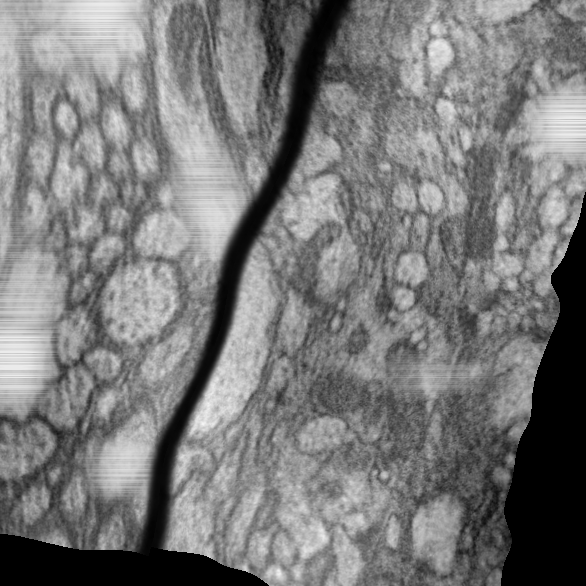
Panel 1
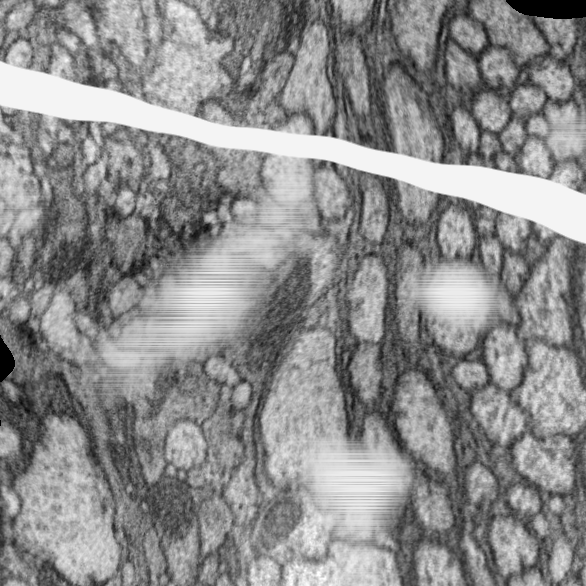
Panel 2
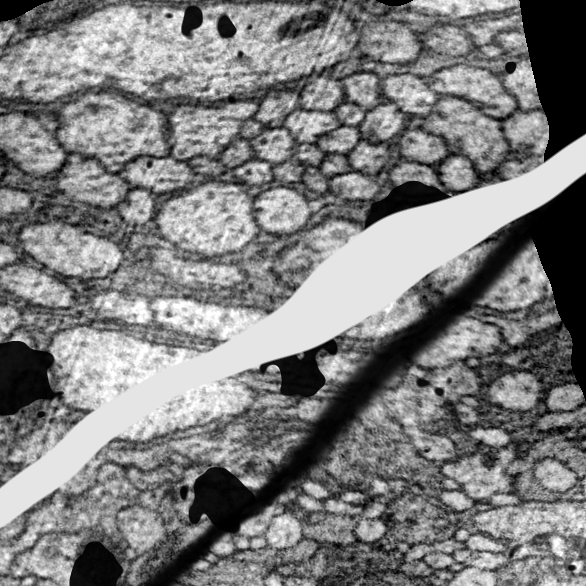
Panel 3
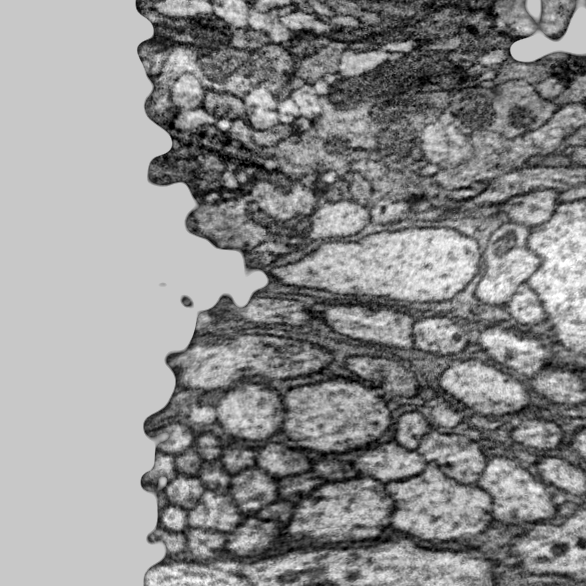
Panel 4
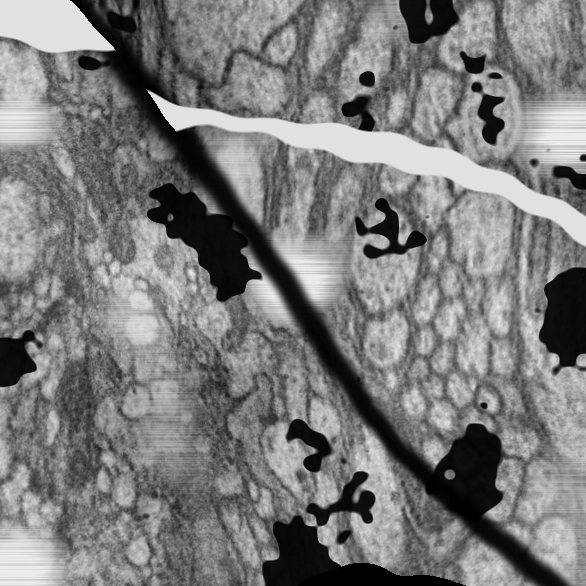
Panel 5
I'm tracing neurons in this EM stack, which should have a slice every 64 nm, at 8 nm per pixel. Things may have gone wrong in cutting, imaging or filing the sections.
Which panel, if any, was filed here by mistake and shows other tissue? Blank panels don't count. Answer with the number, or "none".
none

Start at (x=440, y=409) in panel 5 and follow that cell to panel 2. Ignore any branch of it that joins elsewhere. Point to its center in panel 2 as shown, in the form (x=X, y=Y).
(x=491, y=110)

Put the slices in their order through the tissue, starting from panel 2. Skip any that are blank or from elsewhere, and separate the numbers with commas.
2, 3, 4, 1, 5

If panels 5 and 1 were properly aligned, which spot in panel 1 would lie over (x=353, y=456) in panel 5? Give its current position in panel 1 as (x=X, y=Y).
(x=259, y=121)

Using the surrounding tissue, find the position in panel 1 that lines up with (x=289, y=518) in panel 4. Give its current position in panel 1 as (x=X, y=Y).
(x=47, y=242)

